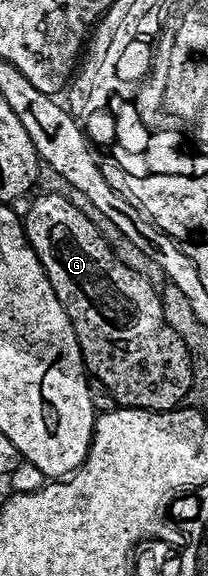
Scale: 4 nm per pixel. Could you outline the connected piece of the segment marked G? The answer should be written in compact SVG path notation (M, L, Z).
M35 195L29 213L23 219L29 245L37 253L57 301L65 309L75 330L83 354L84 368L100 379L121 407L144 407L147 411L174 411L184 402L191 387L191 357L181 337L170 328L162 313L162 301L156 284L133 273L113 253L103 234L64 195Z

